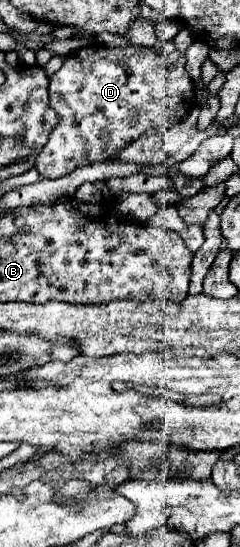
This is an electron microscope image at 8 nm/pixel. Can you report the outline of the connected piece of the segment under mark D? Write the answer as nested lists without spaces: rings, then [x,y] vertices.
[[[88,45],[66,55],[48,87],[50,107],[58,113],[60,123],[36,157],[36,169],[48,179],[58,179],[76,167],[112,159],[148,129],[166,129],[180,123],[196,105],[194,81],[185,64],[182,52],[164,55],[158,49],[134,45],[126,49]]]

